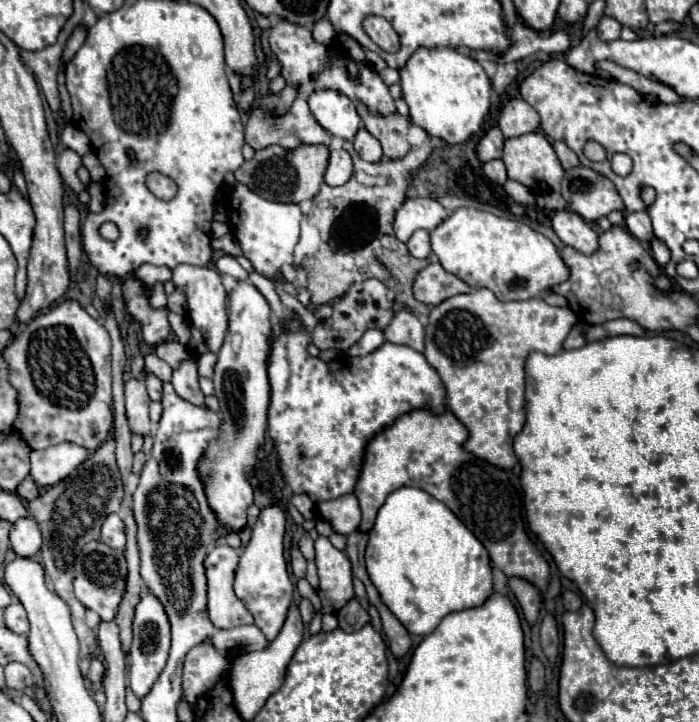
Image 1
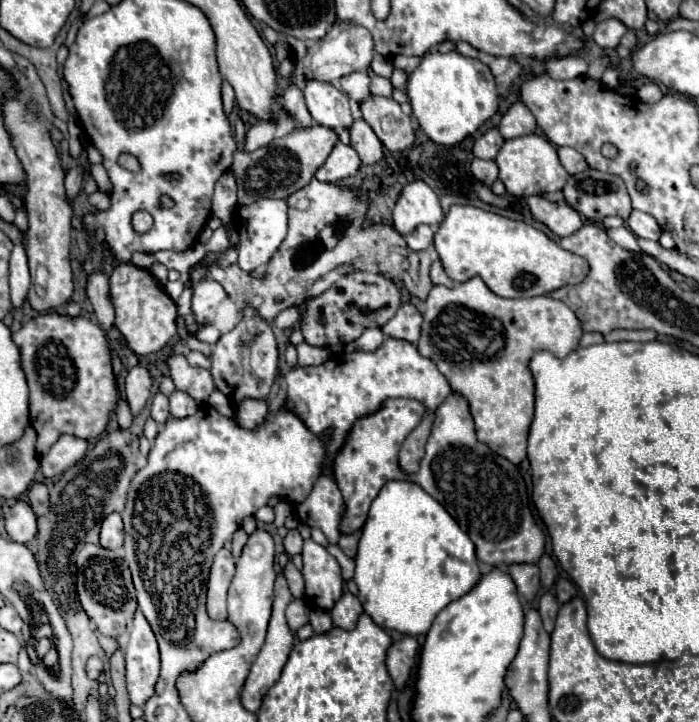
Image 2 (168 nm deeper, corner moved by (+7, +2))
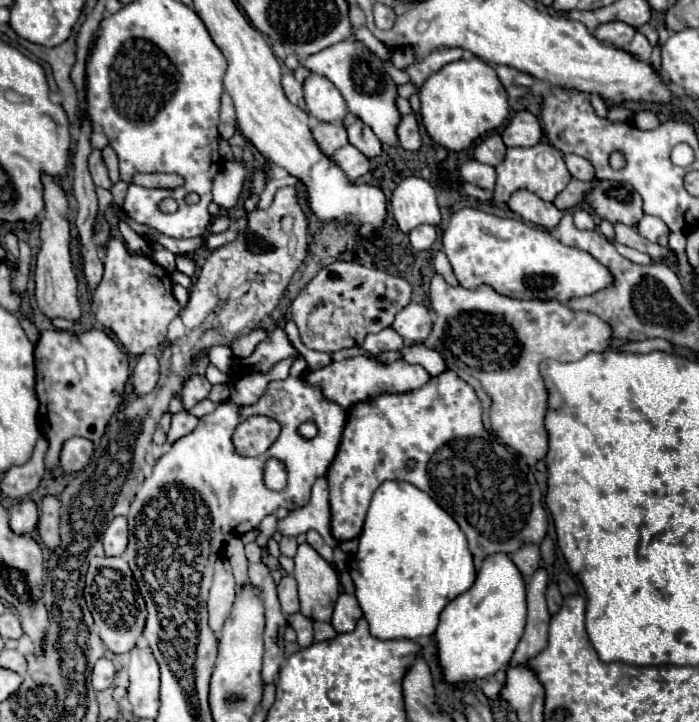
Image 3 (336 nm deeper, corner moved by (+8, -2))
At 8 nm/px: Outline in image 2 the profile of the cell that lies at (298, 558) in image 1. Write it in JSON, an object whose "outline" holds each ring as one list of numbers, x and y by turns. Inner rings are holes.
{"outline":[[289,560,287,566,285,566,285,578,287,578,287,582,289,582,289,588,291,588,293,598,303,598,303,576,301,576,301,572,293,566,291,560]]}

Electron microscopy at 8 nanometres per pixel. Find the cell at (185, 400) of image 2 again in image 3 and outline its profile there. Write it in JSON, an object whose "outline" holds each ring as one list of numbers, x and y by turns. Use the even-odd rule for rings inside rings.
{"outline":[[180,412,180,414,174,414,172,416,172,426,168,430,168,440,166,444,174,444,178,438,190,434,194,428,198,426,198,418,188,414,188,412]]}

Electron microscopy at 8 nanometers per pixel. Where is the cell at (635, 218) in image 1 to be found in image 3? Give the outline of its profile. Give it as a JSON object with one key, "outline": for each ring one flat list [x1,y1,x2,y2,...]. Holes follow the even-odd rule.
{"outline":[[646,214,646,216,638,222,638,232,640,232,644,238,648,238,650,242,660,242,660,244,662,244,662,240,664,240,664,246,668,248,668,234,670,234,670,230,666,228,666,224,664,224,664,228,662,228,662,220,660,220,660,218]]}

